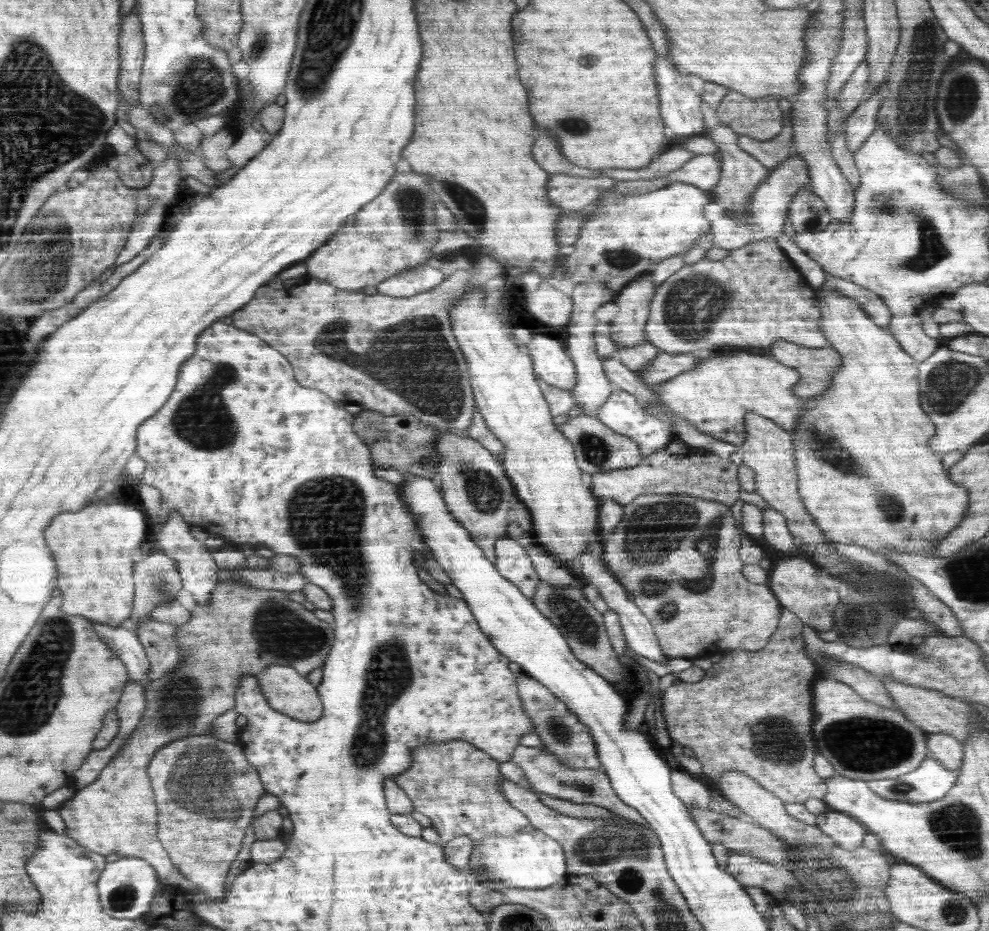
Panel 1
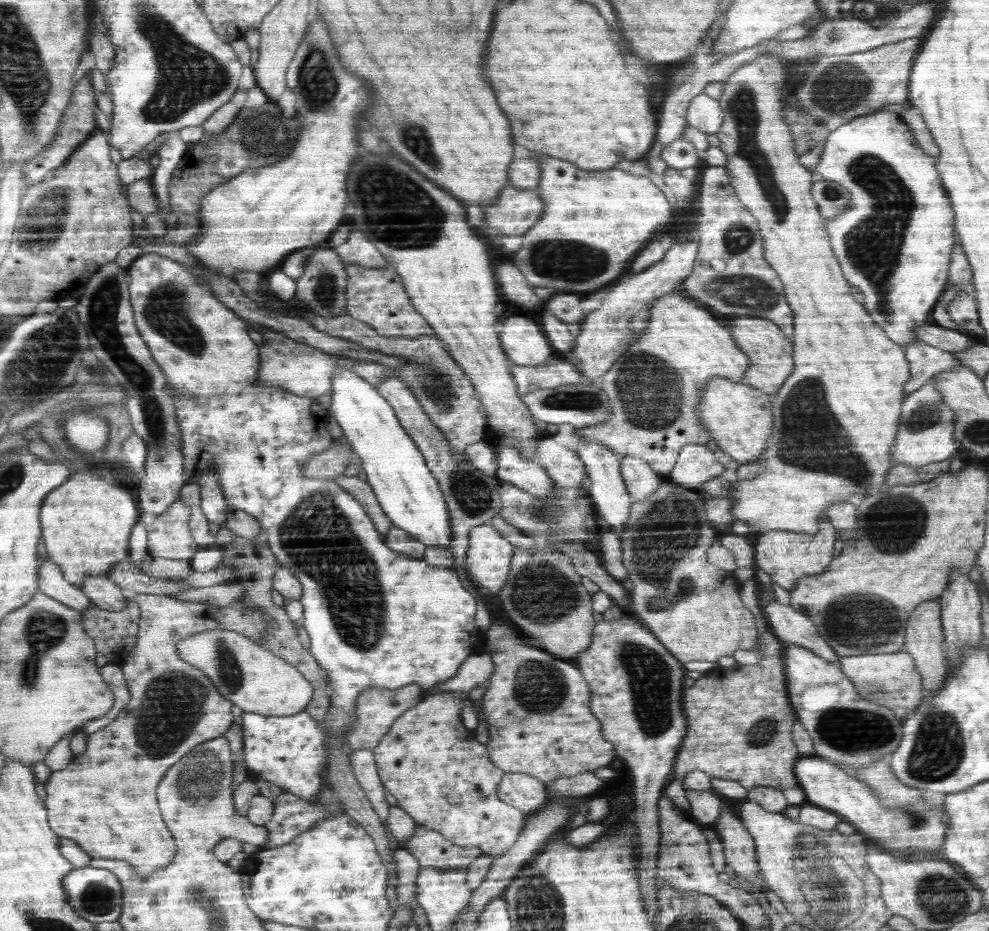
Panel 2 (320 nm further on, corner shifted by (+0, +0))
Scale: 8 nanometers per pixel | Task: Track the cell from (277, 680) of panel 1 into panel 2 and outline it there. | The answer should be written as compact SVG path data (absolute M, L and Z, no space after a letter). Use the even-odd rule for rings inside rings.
M207 630L178 644L180 655L190 665L198 666L222 696L229 698L243 712L265 717L290 716L304 712L314 695L314 684L287 660L270 652L249 637L228 630Z

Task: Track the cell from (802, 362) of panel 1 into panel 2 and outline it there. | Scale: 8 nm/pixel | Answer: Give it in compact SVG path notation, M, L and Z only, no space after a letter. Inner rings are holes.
M735 316L725 323L732 335L736 337L738 347L752 359L752 366L744 374L744 382L751 387L762 389L765 393L774 396L775 392L785 384L785 380L795 370L793 360L794 344L792 339L775 325L773 321L755 316Z

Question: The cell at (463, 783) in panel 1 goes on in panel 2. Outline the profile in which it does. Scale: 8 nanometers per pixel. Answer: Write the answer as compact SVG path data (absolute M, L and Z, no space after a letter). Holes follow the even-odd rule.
M451 691L425 696L396 720L372 752L377 759L381 780L397 800L397 806L403 808L418 825L439 832L458 846L477 846L493 857L502 856L519 838L526 816L521 809L514 808L497 797L498 783L506 772L498 768L488 756L489 748L484 748L484 744L480 746L478 742L470 742L476 734L470 734L471 730L466 730L461 719L465 695L468 697L464 691Z

